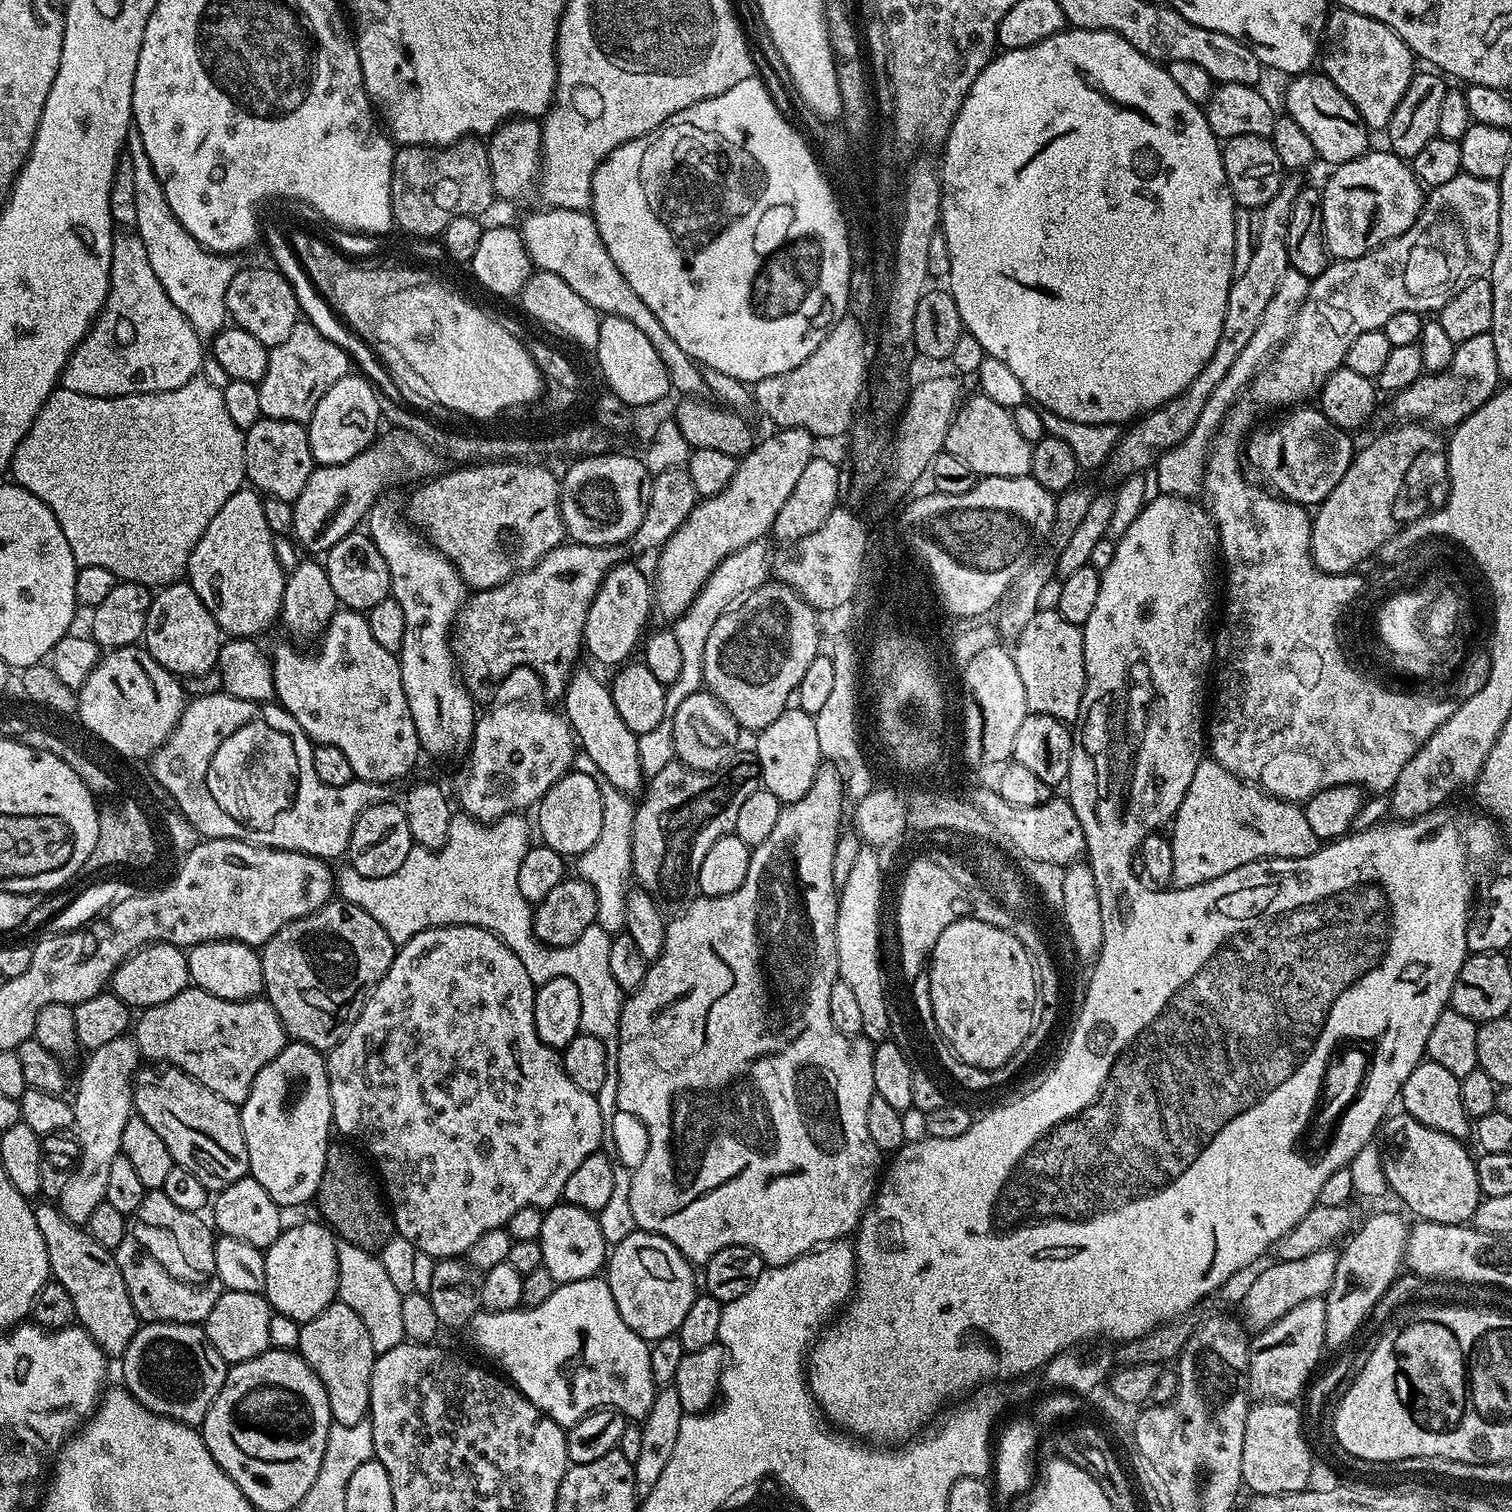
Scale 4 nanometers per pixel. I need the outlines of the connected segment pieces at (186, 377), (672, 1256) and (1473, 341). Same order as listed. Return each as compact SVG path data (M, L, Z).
M124 230L113 239L112 242L112 261L110 262L110 286L108 287L108 297L104 303L100 313L93 320L91 328L89 328L86 338L72 352L72 356L68 360L68 364L64 368L62 377L63 387L74 390L78 394L86 394L87 396L129 396L130 394L138 394L139 392L161 392L162 390L178 390L178 386L186 386L186 382L190 382L201 371L202 365L206 359L206 348L202 345L202 338L194 330L194 326L190 326L190 322L186 318L186 314L182 314L182 310L178 310L178 306L174 306L174 302L170 302L170 298L166 294L166 290L162 290L162 282L158 282L158 277L154 275L154 269L150 266L150 257L146 254L146 246L142 246L139 236L131 231Z
M634 1231L623 1238L611 1249L606 1261L606 1281L610 1293L614 1296L614 1303L622 1316L622 1321L634 1332L646 1340L664 1340L668 1335L679 1333L682 1318L690 1311L690 1306L698 1295L698 1276L694 1273L693 1265L666 1238L653 1232Z
M1491 332L1478 334L1470 338L1470 342L1462 342L1454 350L1454 358L1441 372L1433 372L1419 376L1409 388L1395 393L1392 412L1400 422L1427 422L1440 430L1451 430L1461 424L1470 414L1474 414L1501 387L1502 381L1498 374L1498 358L1494 355L1494 338Z

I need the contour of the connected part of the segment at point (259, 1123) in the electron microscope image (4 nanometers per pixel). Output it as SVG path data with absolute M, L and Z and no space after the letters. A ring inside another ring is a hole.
M285 1043L284 1048L254 1078L250 1094L239 1105L250 1175L281 1209L311 1201L326 1166L328 1135L333 1135L328 1065L321 1049Z

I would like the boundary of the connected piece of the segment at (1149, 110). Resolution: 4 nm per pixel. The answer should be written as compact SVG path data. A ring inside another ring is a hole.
M1069 27L1069 28L1068 28L1068 29L1067 29L1067 30L1065 30L1065 31L1063 31L1063 32L1059 32L1059 33L1058 33L1058 34L1054 34L1054 35L1053 35L1053 36L1051 36L1051 37L1050 37L1050 38L1046 38L1046 39L1045 39L1045 40L1043 40L1043 41L1042 41L1042 42L1038 42L1038 43L1037 43L1037 44L1035 44L1035 45L1034 45L1034 46L1030 46L1030 47L1029 47L1029 48L1009 48L1009 49L1007 49L1007 50L1004 50L1004 51L1001 51L1001 52L1000 52L1000 53L999 53L999 55L997 55L997 56L996 56L996 57L995 57L995 58L994 58L994 59L993 59L993 60L992 60L992 61L990 61L990 63L988 63L988 64L987 64L987 66L985 66L985 67L984 67L984 69L983 69L983 70L982 70L982 74L978 74L978 78L977 78L977 79L976 79L976 81L975 81L975 82L974 82L974 86L970 86L970 90L969 90L969 91L968 91L968 97L967 97L967 98L966 98L966 99L964 99L964 101L963 101L963 102L962 102L962 106L961 106L961 107L960 107L960 109L959 109L959 110L958 110L958 114L957 114L957 115L956 115L956 117L955 117L955 118L954 118L954 122L953 122L953 123L952 123L952 125L951 125L951 126L950 126L950 130L949 130L949 131L948 131L948 138L947 138L947 140L945 140L945 141L943 141L943 144L942 144L942 148L944 148L944 172L943 172L943 168L942 168L942 179L941 179L941 182L940 182L940 223L941 223L941 225L942 225L942 231L943 231L943 233L944 233L944 237L945 237L945 238L946 238L946 246L947 246L947 247L948 247L948 249L949 249L949 250L950 250L950 270L949 270L949 271L948 271L948 274L947 274L947 277L946 277L946 283L948 283L948 284L949 284L949 285L948 285L948 284L947 284L947 287L948 287L948 288L949 288L949 289L950 289L950 291L951 291L951 294L952 294L952 297L953 297L953 298L954 298L954 302L955 302L955 303L956 303L956 305L957 305L957 306L958 306L958 314L959 314L959 315L960 315L960 317L961 317L961 318L962 318L962 322L963 322L963 323L964 323L964 326L965 326L965 329L966 329L966 332L967 332L967 335L970 335L970 336L973 336L973 337L974 337L974 338L978 338L978 342L982 342L982 346L983 346L983 347L984 347L984 351L985 351L985 353L987 353L987 355L988 355L988 356L989 356L989 357L992 357L992 358L994 358L994 359L998 359L998 360L999 360L999 362L1004 362L1004 363L1005 363L1005 364L1006 364L1006 367L1007 367L1007 369L1009 369L1009 370L1010 370L1010 374L1014 374L1014 375L1015 375L1015 377L1016 377L1016 378L1018 378L1018 382L1022 382L1022 386L1023 386L1023 387L1024 387L1024 388L1025 388L1025 394L1026 394L1026 396L1027 396L1027 399L1028 399L1028 400L1029 400L1029 401L1031 401L1031 403L1033 403L1033 404L1035 404L1035 405L1037 405L1037 406L1039 406L1039 407L1040 407L1040 408L1041 408L1041 409L1043 409L1043 411L1046 411L1046 412L1053 412L1053 413L1054 413L1054 414L1058 414L1058 415L1059 415L1059 416L1061 416L1061 417L1062 417L1062 418L1066 418L1066 419L1067 419L1067 420L1073 420L1073 421L1074 421L1074 422L1090 422L1090 423L1091 423L1091 424L1114 424L1114 425L1117 425L1117 426L1124 426L1124 425L1127 425L1127 424L1128 424L1128 423L1129 423L1129 422L1135 422L1135 421L1137 421L1137 420L1139 420L1139 419L1140 419L1140 417L1141 417L1141 416L1145 416L1145 414L1146 414L1146 413L1148 413L1148 412L1152 412L1152 411L1153 411L1153 410L1155 410L1155 408L1160 408L1160 407L1161 407L1161 406L1163 406L1163 405L1164 405L1164 404L1165 404L1165 403L1166 403L1166 402L1170 402L1170 398L1174 398L1174 397L1175 397L1175 396L1177 396L1177 395L1178 395L1178 394L1182 394L1182 390L1186 390L1186 386L1190 386L1190 382L1194 382L1194 378L1198 378L1198 370L1202 370L1202 366L1206 366L1206 362L1210 362L1210 354L1214 354L1214 346L1218 346L1218 334L1222 334L1222 322L1223 322L1223 321L1224 321L1224 319L1225 319L1225 318L1226 318L1226 298L1227 298L1227 297L1228 297L1228 295L1229 295L1229 294L1230 294L1230 286L1231 286L1231 285L1232 285L1232 282L1233 282L1233 279L1234 279L1234 214L1235 214L1235 213L1236 213L1236 210L1237 210L1237 207L1238 207L1238 205L1237 205L1237 203L1236 203L1236 200L1235 200L1235 198L1233 198L1233 196L1232 196L1232 191L1231 191L1231 190L1230 190L1230 186L1229 186L1229 185L1228 185L1228 183L1227 183L1227 182L1226 182L1226 170L1225 170L1225 169L1224 169L1224 154L1223 154L1223 151L1222 151L1222 144L1221 144L1221 141L1220 141L1220 140L1219 140L1219 139L1218 139L1218 138L1217 138L1217 136L1215 136L1215 135L1214 135L1214 134L1213 134L1213 132L1212 132L1212 127L1211 127L1211 126L1209 126L1209 124L1208 124L1208 118L1207 118L1207 115L1206 115L1206 112L1205 112L1205 109L1204 109L1204 108L1203 108L1203 107L1201 107L1201 105L1199 105L1199 104L1195 104L1195 103L1194 103L1194 102L1190 102L1190 98L1186 98L1186 94L1182 94L1182 90L1181 90L1181 88L1180 88L1180 87L1178 87L1178 86L1177 86L1177 84L1175 84L1175 83L1174 83L1174 78L1170 78L1170 74L1169 74L1169 73L1168 73L1168 70L1167 70L1167 67L1164 67L1164 66L1161 66L1161 65L1160 65L1160 64L1159 64L1159 63L1157 63L1157 61L1154 61L1154 60L1152 60L1152 59L1151 59L1151 58L1150 58L1150 57L1149 57L1149 56L1143 56L1143 55L1142 55L1142 54L1141 54L1141 52L1139 52L1139 51L1138 51L1138 50L1134 50L1134 46L1130 46L1130 42L1126 42L1126 38L1122 38L1122 37L1121 37L1121 36L1119 36L1119 35L1118 35L1118 34L1114 34L1114 33L1113 33L1113 32L1091 32L1091 31L1090 31L1090 30L1086 30L1086 29L1085 29L1085 28L1073 28L1073 27Z

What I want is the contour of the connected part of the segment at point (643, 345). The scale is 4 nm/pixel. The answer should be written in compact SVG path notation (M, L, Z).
M605 315L600 321L598 346L594 356L600 363L600 372L604 375L607 391L612 392L632 410L644 408L647 404L656 404L667 392L673 391L666 366L658 358L658 350L646 339L646 334L638 330L632 321L615 315Z

